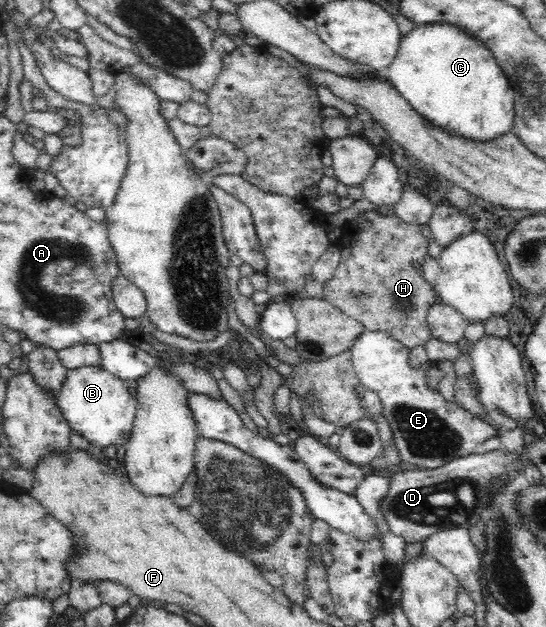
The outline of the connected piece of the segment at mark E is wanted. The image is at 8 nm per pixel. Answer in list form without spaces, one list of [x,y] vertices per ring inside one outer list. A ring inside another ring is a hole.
[[[364,332],[349,351],[352,353],[352,361],[359,381],[364,385],[364,388],[373,390],[381,399],[382,414],[391,426],[403,466],[438,469],[450,461],[477,452],[484,441],[500,434],[501,430],[496,430],[492,425],[475,416],[457,402],[447,401],[438,391],[438,387],[431,389],[426,383],[426,374],[430,370],[429,365],[425,364],[420,369],[411,367],[408,364],[409,350],[403,347],[402,343],[390,338],[388,334]]]

